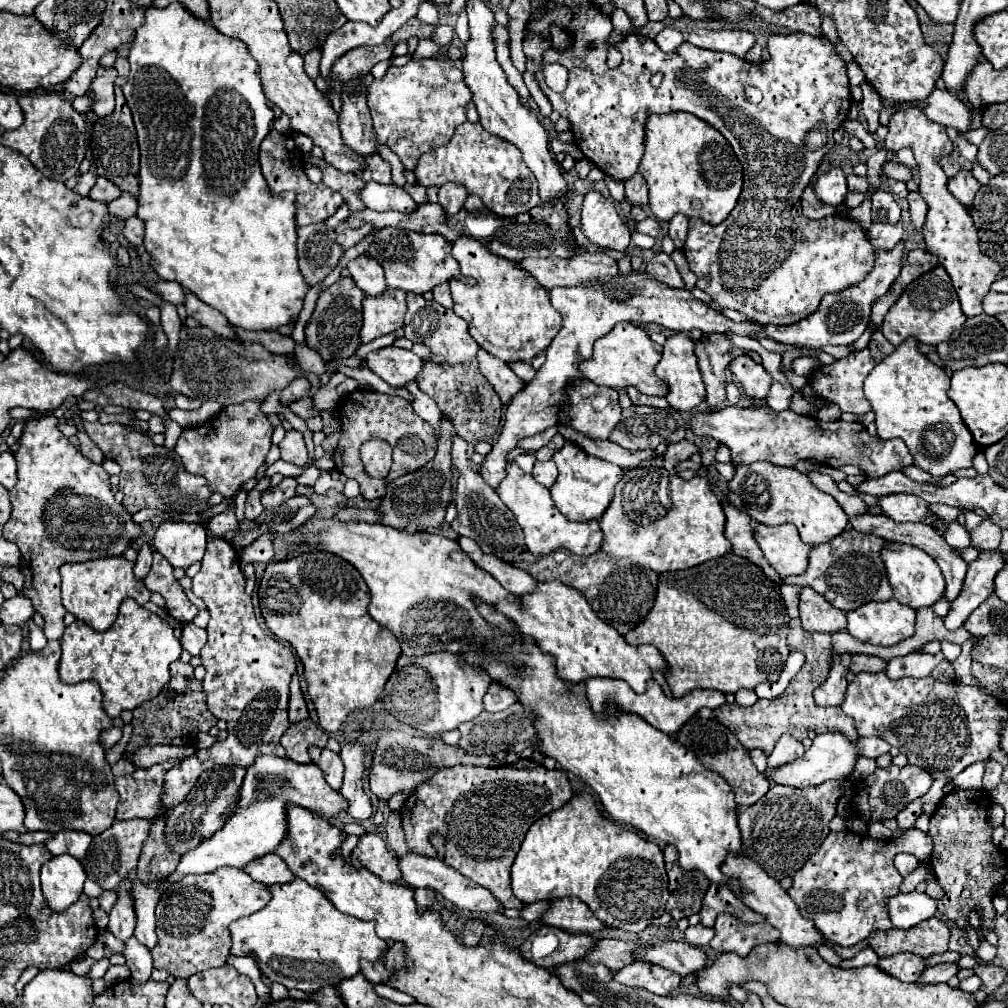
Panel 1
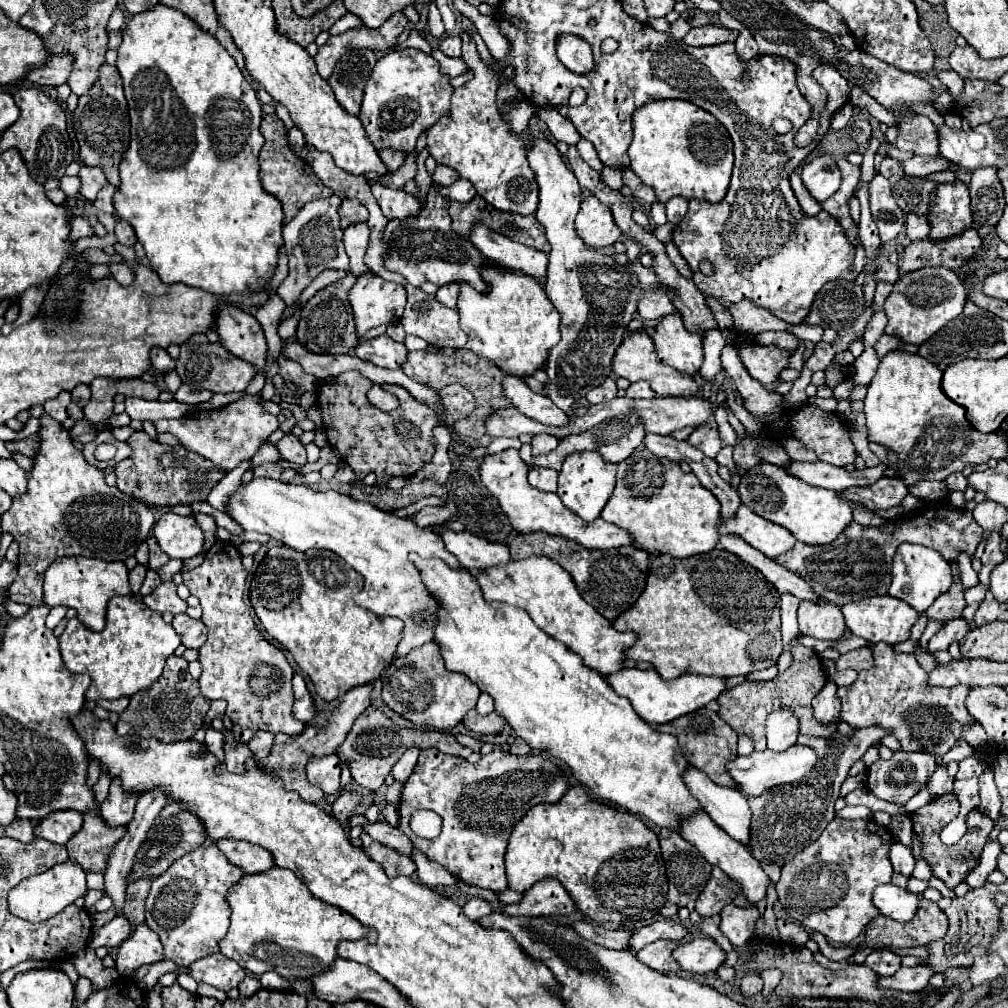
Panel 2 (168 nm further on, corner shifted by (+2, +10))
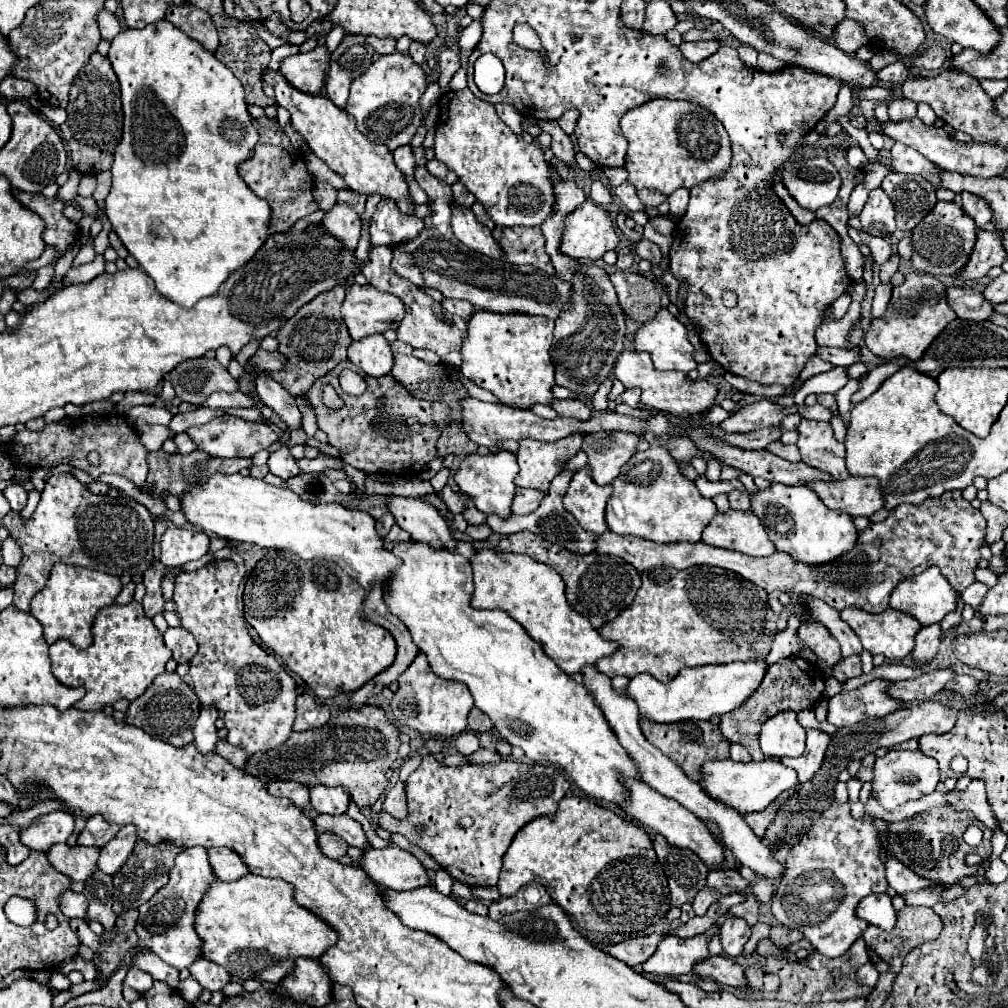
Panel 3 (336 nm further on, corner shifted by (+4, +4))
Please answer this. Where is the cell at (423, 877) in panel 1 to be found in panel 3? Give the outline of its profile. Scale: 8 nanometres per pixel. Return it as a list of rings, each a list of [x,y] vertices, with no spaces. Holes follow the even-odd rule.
[[[320,814],[318,818],[314,818],[314,824],[316,824],[316,830],[318,832],[324,832],[324,830],[330,830],[330,832],[336,832],[338,836],[342,836],[350,846],[358,846],[358,848],[368,848],[368,838],[366,838],[366,832],[362,830],[362,826],[348,818],[346,814],[342,816],[328,816],[328,814]]]

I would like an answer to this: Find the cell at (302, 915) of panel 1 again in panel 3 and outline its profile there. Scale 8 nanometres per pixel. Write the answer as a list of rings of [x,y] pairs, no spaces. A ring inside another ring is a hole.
[[[244,876],[234,882],[216,882],[206,892],[198,906],[196,916],[196,932],[204,940],[204,956],[232,974],[234,980],[266,980],[266,982],[280,982],[290,972],[294,972],[296,958],[320,958],[334,942],[336,932],[324,924],[318,916],[312,916],[306,908],[300,908],[292,896],[292,884],[280,878],[264,878],[264,876]]]

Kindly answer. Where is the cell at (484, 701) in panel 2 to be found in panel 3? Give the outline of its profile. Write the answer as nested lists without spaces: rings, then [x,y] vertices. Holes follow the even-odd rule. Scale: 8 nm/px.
[[[472,708],[468,716],[468,726],[474,732],[488,732],[492,728],[492,722],[488,720],[488,716],[484,716],[484,712],[480,712],[478,708]]]

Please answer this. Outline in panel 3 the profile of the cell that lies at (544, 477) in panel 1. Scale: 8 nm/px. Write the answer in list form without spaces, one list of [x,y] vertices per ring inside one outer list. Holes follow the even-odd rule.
[[[518,488],[514,504],[512,504],[512,512],[514,514],[530,514],[540,506],[542,500],[544,500],[544,492],[536,492],[532,488]]]

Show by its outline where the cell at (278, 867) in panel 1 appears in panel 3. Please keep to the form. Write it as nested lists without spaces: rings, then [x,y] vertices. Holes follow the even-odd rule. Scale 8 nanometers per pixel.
[[[210,848],[208,856],[210,856],[210,864],[212,864],[218,880],[232,882],[232,880],[248,874],[248,866],[244,866],[240,856],[236,856],[236,852],[232,852],[232,848]]]

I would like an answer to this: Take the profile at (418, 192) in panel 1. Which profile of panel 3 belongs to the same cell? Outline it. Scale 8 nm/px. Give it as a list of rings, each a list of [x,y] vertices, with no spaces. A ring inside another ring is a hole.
[[[456,182],[456,184],[452,186],[452,194],[454,194],[454,200],[456,200],[460,206],[470,208],[470,206],[476,202],[474,194],[470,194],[470,192],[464,188],[464,184],[462,184],[462,182]]]

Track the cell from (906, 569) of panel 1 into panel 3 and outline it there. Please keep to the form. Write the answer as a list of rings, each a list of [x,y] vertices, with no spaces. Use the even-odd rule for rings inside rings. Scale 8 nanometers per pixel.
[[[936,566],[926,568],[924,572],[916,574],[916,576],[908,576],[904,578],[896,590],[890,596],[890,606],[894,610],[906,612],[910,616],[914,616],[922,626],[940,622],[948,612],[952,612],[956,608],[956,596],[958,592],[952,592],[952,586],[948,584],[948,580],[944,580],[944,576],[940,574],[940,570]]]

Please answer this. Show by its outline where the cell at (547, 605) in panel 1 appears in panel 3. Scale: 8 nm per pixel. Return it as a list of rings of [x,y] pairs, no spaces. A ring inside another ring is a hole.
[[[480,550],[470,564],[474,570],[472,608],[500,608],[508,612],[566,674],[580,674],[586,664],[596,664],[596,660],[618,650],[616,642],[604,640],[588,618],[570,608],[564,594],[564,582],[552,568],[530,556],[498,556],[494,550]]]

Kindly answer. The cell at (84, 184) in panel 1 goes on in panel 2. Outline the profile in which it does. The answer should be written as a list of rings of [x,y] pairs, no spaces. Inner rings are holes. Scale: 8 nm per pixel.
[[[62,176],[60,178],[60,190],[66,194],[66,198],[74,198],[80,188],[80,178],[78,176]]]

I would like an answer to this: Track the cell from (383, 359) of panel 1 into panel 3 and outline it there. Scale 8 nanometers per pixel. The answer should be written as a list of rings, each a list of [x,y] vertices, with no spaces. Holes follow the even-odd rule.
[[[372,334],[358,342],[352,342],[348,348],[348,360],[362,368],[368,376],[386,376],[392,370],[394,354],[388,340],[382,334]]]

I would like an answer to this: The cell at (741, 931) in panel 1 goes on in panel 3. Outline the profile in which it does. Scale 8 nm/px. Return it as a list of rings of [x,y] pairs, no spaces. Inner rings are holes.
[[[738,916],[724,918],[722,930],[720,930],[720,940],[722,940],[726,956],[730,956],[730,958],[740,956],[748,938],[750,938],[750,926],[744,918],[738,918]]]

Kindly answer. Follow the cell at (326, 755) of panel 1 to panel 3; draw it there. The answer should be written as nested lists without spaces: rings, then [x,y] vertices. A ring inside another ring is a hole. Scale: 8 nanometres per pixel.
[[[316,784],[310,788],[310,802],[320,814],[344,814],[348,808],[350,794],[342,788],[330,788],[324,784]]]

